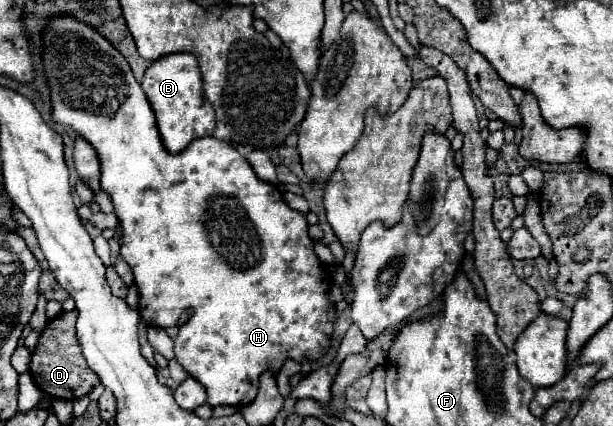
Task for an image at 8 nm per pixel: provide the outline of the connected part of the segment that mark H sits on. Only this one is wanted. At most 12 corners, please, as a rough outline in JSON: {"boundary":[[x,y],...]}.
{"boundary":[[50,19],[148,327],[210,407],[332,345],[308,223],[226,141],[168,153],[128,61]]}

